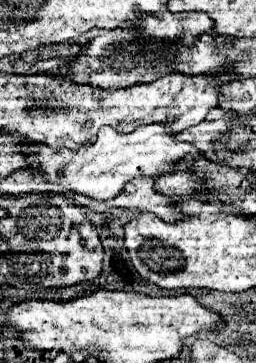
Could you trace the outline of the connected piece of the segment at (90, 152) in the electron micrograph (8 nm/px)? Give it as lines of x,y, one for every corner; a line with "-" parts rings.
162,123
140,127
128,135
116,133
112,127
102,127
98,133
98,141
88,147
80,147
78,151
64,149
60,153
54,153
44,145
26,145
26,155
34,165
32,169
46,173
50,183
64,185
74,193
82,193
102,201
116,197
122,187
136,177
164,175
164,171
168,171
168,167
172,167
176,159
182,159
188,153
194,155
194,151
196,149
190,143
176,141
176,137
168,133
168,125

